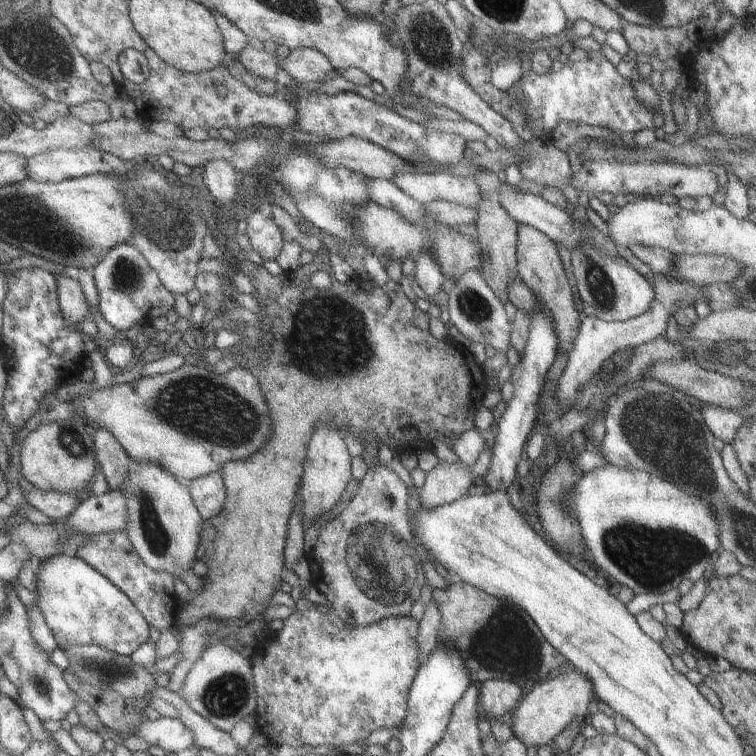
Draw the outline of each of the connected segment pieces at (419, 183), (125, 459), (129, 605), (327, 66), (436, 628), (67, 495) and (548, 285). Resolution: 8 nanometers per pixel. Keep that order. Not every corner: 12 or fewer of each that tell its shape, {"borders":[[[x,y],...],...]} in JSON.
{"borders":[[[408,172],[391,181],[420,204],[441,200],[476,210],[470,176]],[[94,429],[93,443],[110,491],[124,484],[129,456],[120,442]],[[67,554],[35,575],[56,647],[131,656],[150,625],[108,578]],[[308,47],[276,56],[278,68],[305,86],[329,79],[333,66]],[[425,606],[418,626],[418,664],[436,648],[442,626],[440,606]],[[22,489],[26,502],[54,522],[90,495]],[[518,225],[520,280],[552,314],[558,352],[582,320],[556,241]]]}

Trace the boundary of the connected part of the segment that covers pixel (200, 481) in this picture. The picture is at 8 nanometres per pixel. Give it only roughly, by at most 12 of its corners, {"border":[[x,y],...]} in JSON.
{"border":[[219,471],[191,480],[189,493],[202,520],[226,500]]}

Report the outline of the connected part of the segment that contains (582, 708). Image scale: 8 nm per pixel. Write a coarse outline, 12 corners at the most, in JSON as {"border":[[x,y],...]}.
{"border":[[560,666],[508,716],[526,746],[550,744],[595,698],[581,670]]}

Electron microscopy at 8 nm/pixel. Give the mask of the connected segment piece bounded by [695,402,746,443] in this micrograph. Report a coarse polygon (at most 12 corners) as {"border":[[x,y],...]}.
{"border":[[702,403],[695,409],[716,438],[728,443],[746,417]]}

